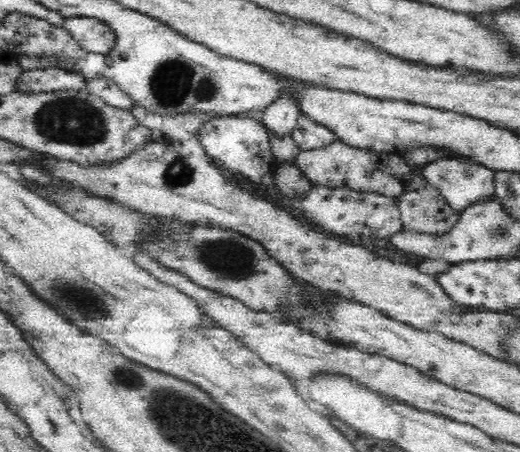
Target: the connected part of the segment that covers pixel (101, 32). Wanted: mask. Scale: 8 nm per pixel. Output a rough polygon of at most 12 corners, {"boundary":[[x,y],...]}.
{"boundary":[[69,17],[66,29],[82,49],[107,54],[114,31],[101,20]]}

